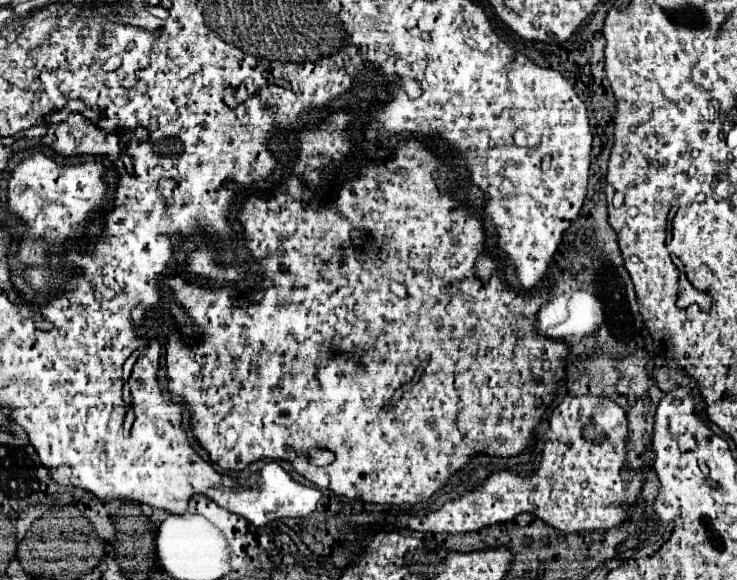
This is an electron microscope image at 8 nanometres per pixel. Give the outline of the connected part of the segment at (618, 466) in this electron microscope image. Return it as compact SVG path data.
M564 396L564 400L552 410L546 430L546 444L542 450L542 460L536 470L526 476L518 472L502 470L492 472L482 486L462 494L458 500L446 502L440 510L422 516L420 532L444 532L444 534L462 534L472 532L490 524L512 520L514 516L528 512L550 526L564 530L564 532L582 532L582 530L596 530L596 528L614 528L620 526L622 520L628 518L628 504L632 504L640 496L640 488L644 482L642 472L634 474L626 470L624 456L626 456L626 418L618 404L602 396Z

